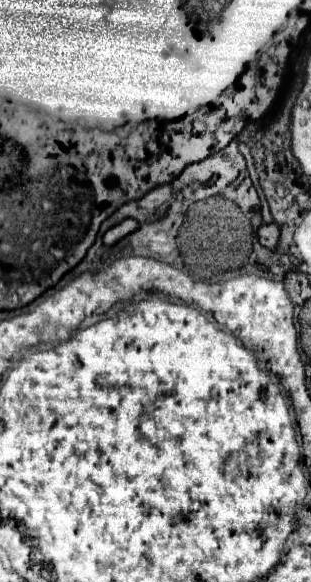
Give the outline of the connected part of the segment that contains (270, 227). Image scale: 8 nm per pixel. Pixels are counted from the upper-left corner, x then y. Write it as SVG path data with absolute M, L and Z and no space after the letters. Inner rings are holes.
M263 223L257 231L259 235L259 241L261 245L269 247L269 249L275 249L277 241L279 241L279 225L277 223Z

